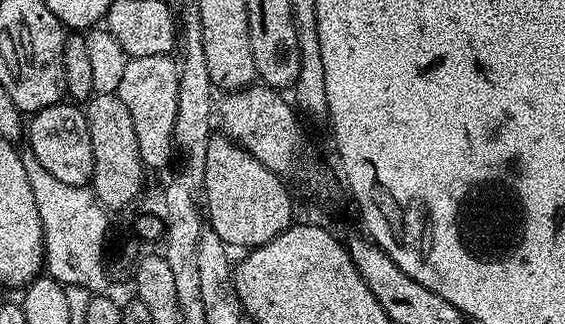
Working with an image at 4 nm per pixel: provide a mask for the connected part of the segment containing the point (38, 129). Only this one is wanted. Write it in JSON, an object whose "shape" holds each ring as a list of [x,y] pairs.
{"shape":[[[61,101],[35,112],[26,123],[26,146],[33,150],[39,164],[63,184],[78,187],[91,184],[94,149],[90,145],[88,117],[83,106],[72,101]]]}

